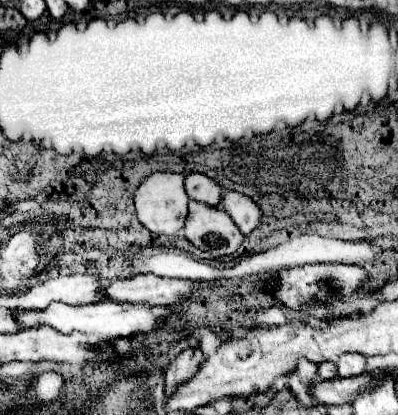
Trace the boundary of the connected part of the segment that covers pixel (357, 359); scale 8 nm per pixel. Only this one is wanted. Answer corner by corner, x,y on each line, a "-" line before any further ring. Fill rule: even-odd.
341,354
337,360
337,372
339,376
347,378
347,376
359,376
367,370
365,366
365,356
363,354

